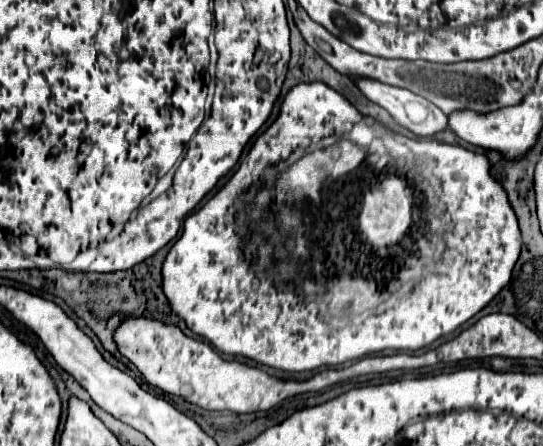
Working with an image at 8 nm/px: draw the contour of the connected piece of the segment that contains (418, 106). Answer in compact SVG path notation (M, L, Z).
M357 78L353 82L365 98L383 106L401 126L419 136L433 136L447 128L447 116L437 106L405 88L389 86L373 78Z

